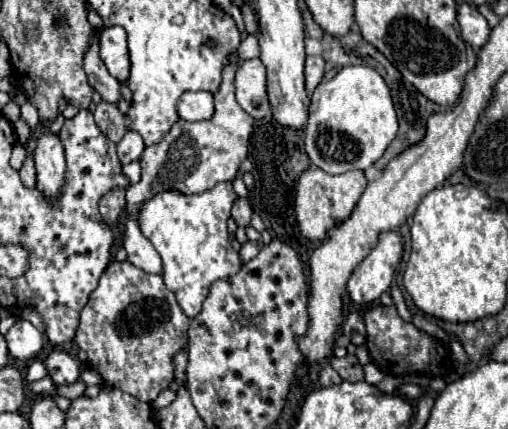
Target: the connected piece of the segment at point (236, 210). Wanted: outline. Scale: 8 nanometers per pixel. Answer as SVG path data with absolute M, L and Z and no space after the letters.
M236 197L234 205L232 205L232 217L238 225L250 225L250 217L252 217L252 207L248 203L246 197Z

